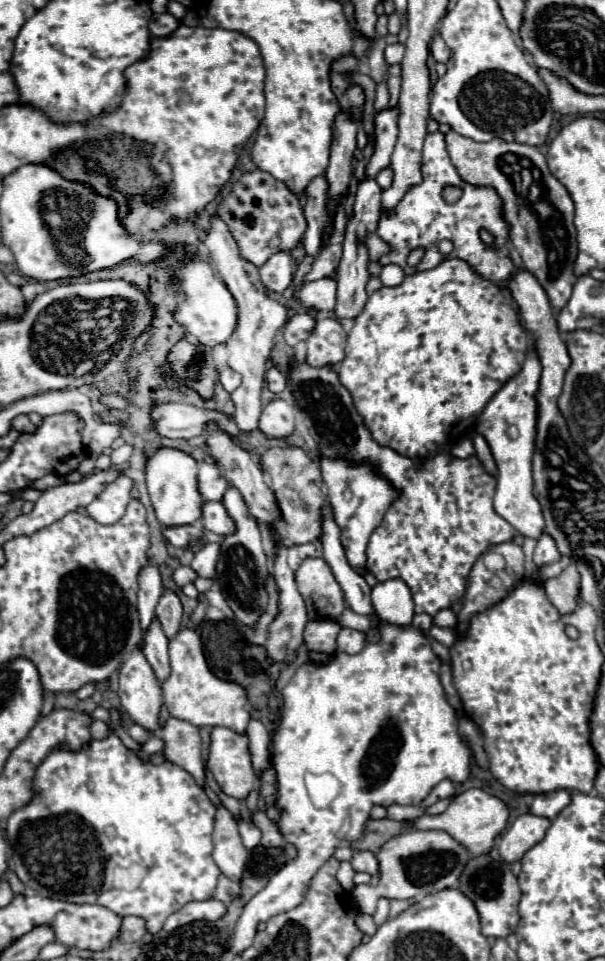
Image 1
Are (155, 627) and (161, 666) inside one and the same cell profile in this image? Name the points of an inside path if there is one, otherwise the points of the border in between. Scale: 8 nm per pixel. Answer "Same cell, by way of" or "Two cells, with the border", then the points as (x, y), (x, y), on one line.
Same cell, by way of (163, 665)

